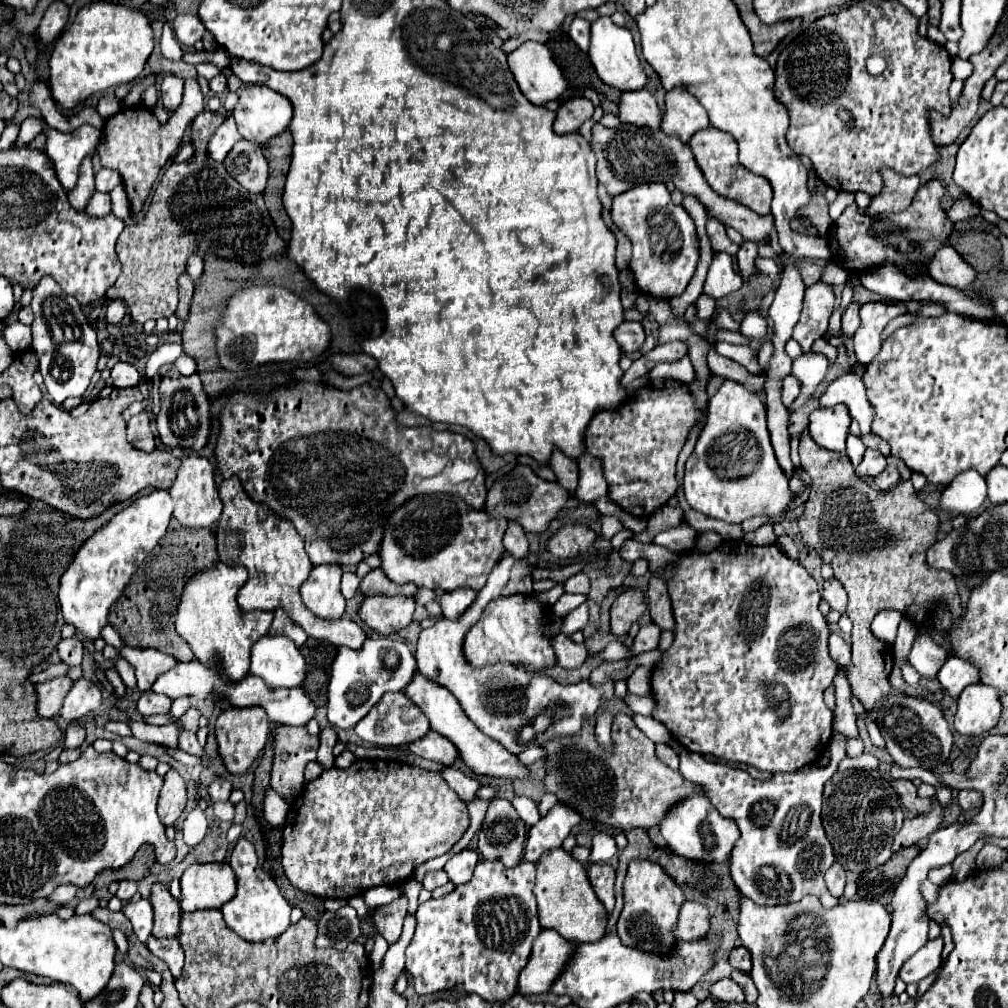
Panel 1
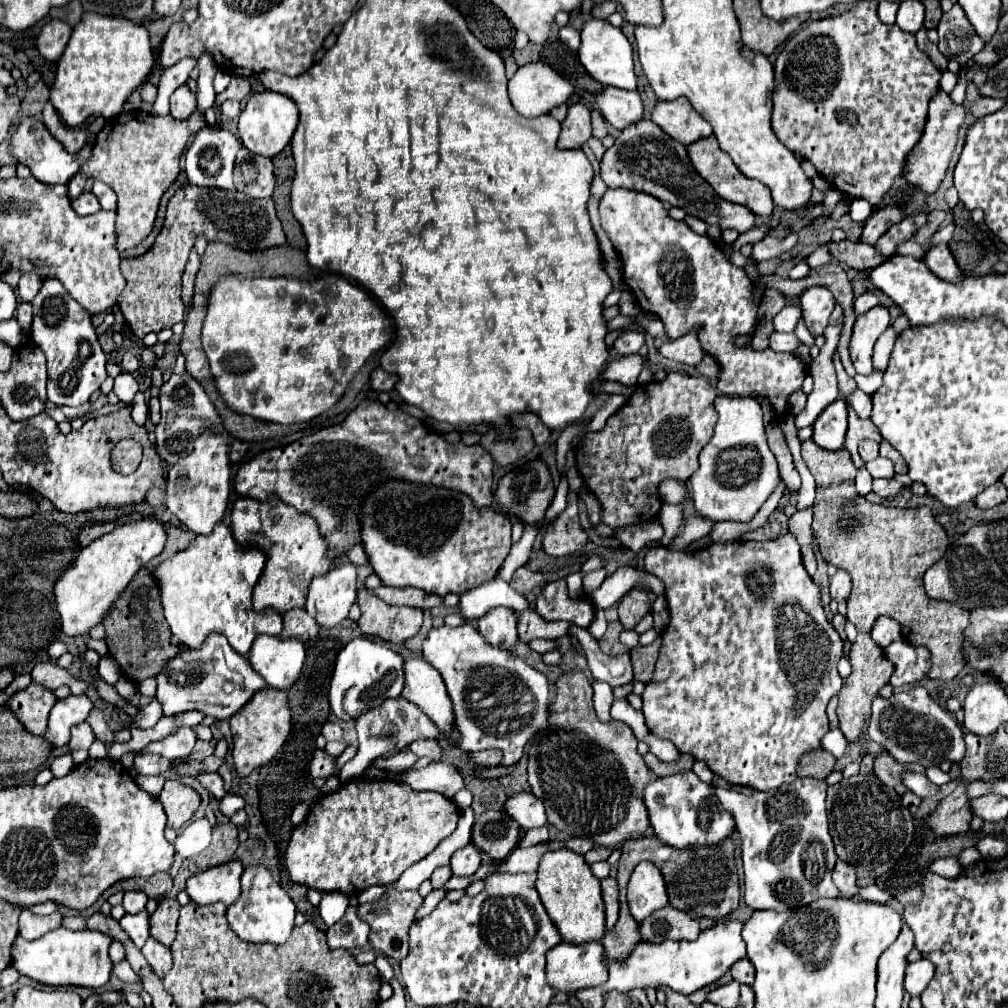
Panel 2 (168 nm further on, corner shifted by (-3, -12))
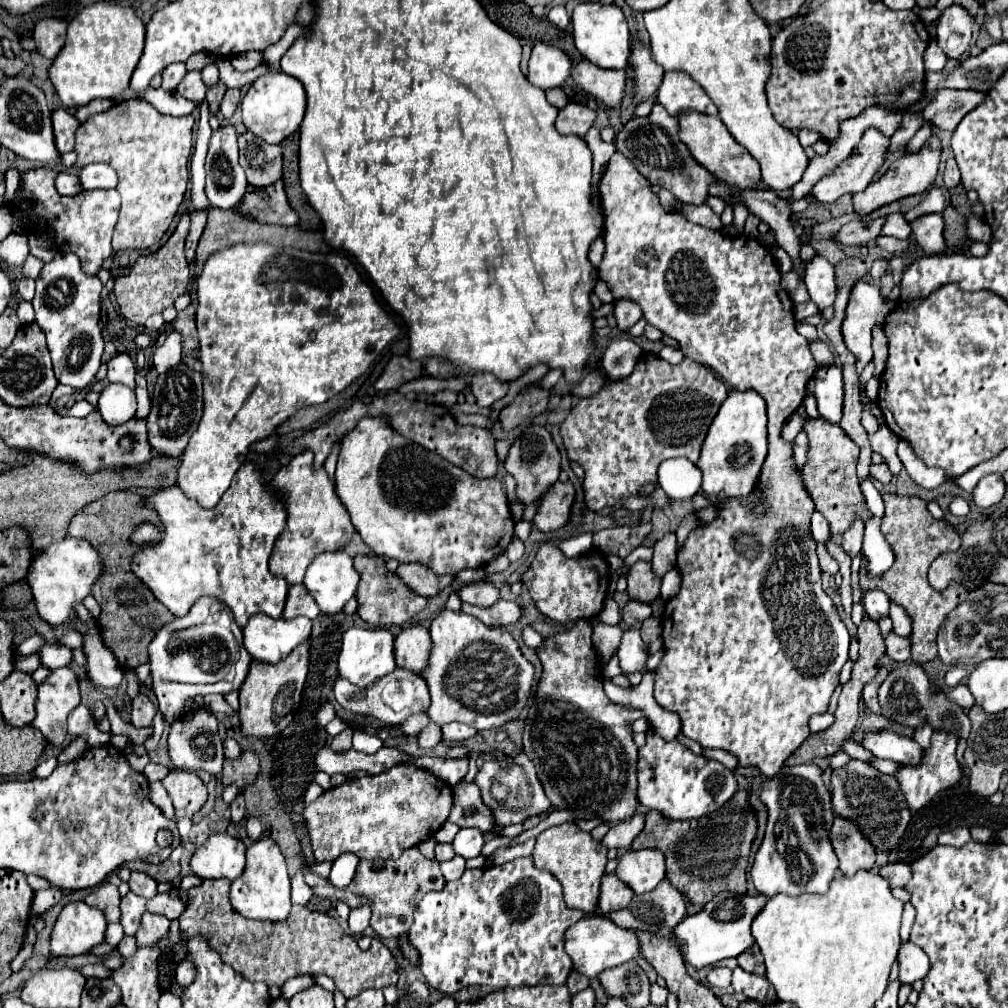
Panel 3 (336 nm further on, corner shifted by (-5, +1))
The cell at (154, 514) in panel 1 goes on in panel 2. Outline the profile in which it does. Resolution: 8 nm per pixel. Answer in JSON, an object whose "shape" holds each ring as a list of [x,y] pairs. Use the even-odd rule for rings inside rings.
{"shape":[[[140,519],[128,525],[120,525],[114,531],[94,539],[76,557],[74,565],[56,581],[56,609],[60,613],[62,631],[70,637],[88,637],[90,631],[102,623],[112,609],[114,599],[128,587],[132,577],[156,555],[162,553],[166,543],[166,529],[160,519]]]}

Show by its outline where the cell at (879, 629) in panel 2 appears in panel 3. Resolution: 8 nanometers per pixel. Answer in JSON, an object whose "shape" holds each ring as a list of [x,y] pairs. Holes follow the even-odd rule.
{"shape":[[[868,590],[868,592],[864,592],[864,598],[860,602],[864,602],[864,608],[866,608],[866,612],[868,612],[868,616],[872,620],[878,620],[878,618],[888,614],[890,598],[882,590]]]}

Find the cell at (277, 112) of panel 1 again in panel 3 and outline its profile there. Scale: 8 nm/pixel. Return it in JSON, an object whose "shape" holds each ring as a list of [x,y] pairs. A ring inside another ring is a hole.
{"shape":[[[268,72],[262,78],[258,78],[250,90],[246,92],[244,100],[242,100],[242,120],[244,126],[254,132],[256,136],[260,136],[262,140],[266,140],[268,144],[278,144],[284,138],[288,138],[292,132],[296,132],[302,124],[306,112],[306,92],[304,86],[284,74],[284,72]]]}

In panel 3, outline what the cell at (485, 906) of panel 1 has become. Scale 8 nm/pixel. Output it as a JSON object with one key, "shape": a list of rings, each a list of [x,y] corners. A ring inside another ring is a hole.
{"shape":[[[532,856],[514,858],[512,862],[466,870],[460,880],[446,882],[442,890],[428,892],[414,914],[410,940],[420,952],[420,970],[432,988],[454,994],[466,986],[512,988],[520,984],[564,984],[572,972],[572,960],[564,950],[564,932],[584,918],[582,910],[572,910],[562,898],[560,882],[548,872],[534,866]]]}

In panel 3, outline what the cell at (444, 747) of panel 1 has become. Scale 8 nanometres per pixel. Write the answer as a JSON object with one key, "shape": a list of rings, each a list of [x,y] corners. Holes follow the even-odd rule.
{"shape":[[[418,712],[418,714],[412,714],[412,716],[408,716],[406,720],[402,720],[398,726],[400,726],[400,730],[402,730],[404,734],[416,736],[426,724],[428,724],[428,714],[426,714],[426,712]]]}

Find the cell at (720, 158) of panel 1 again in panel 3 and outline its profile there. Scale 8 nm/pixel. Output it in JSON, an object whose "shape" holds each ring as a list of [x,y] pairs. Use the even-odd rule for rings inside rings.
{"shape":[[[684,110],[678,114],[678,124],[680,124],[680,140],[688,146],[690,154],[704,166],[710,174],[714,174],[718,180],[736,184],[740,188],[756,188],[760,186],[760,164],[740,146],[732,134],[728,134],[726,126],[718,116],[706,116],[694,110]]]}

